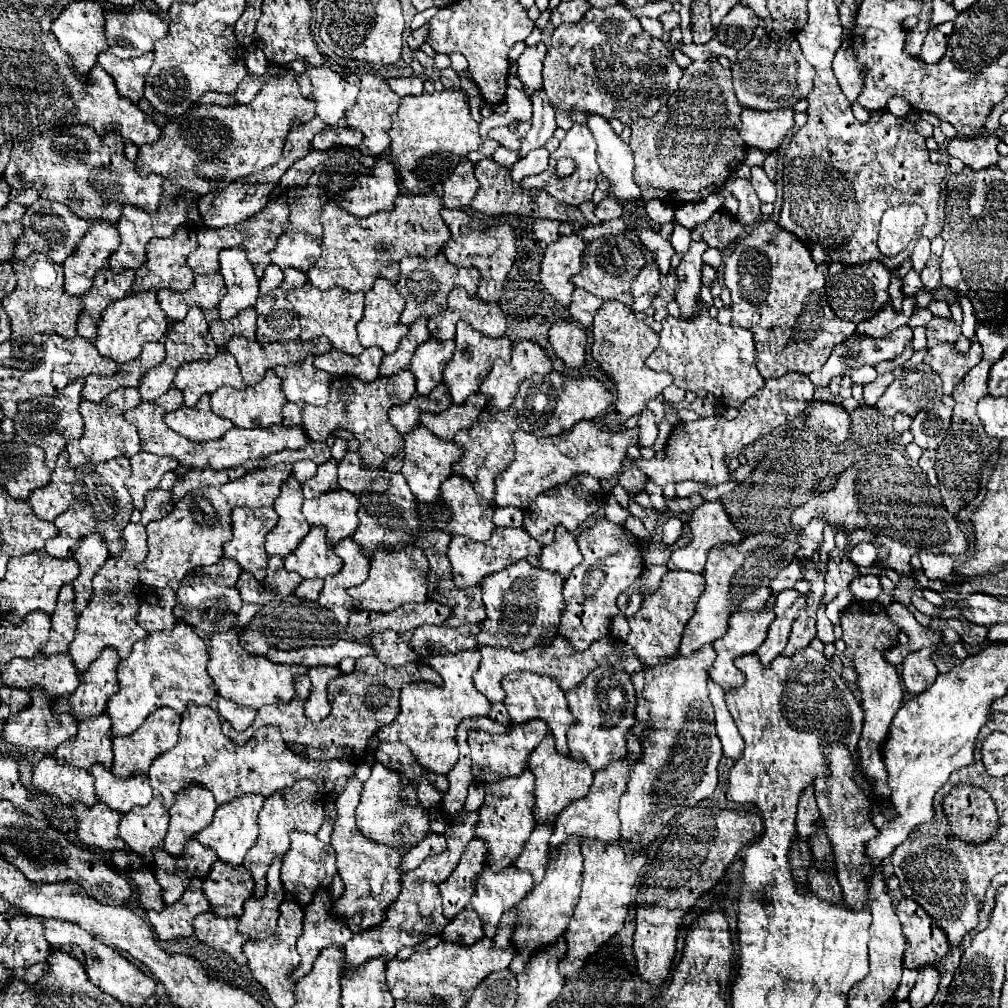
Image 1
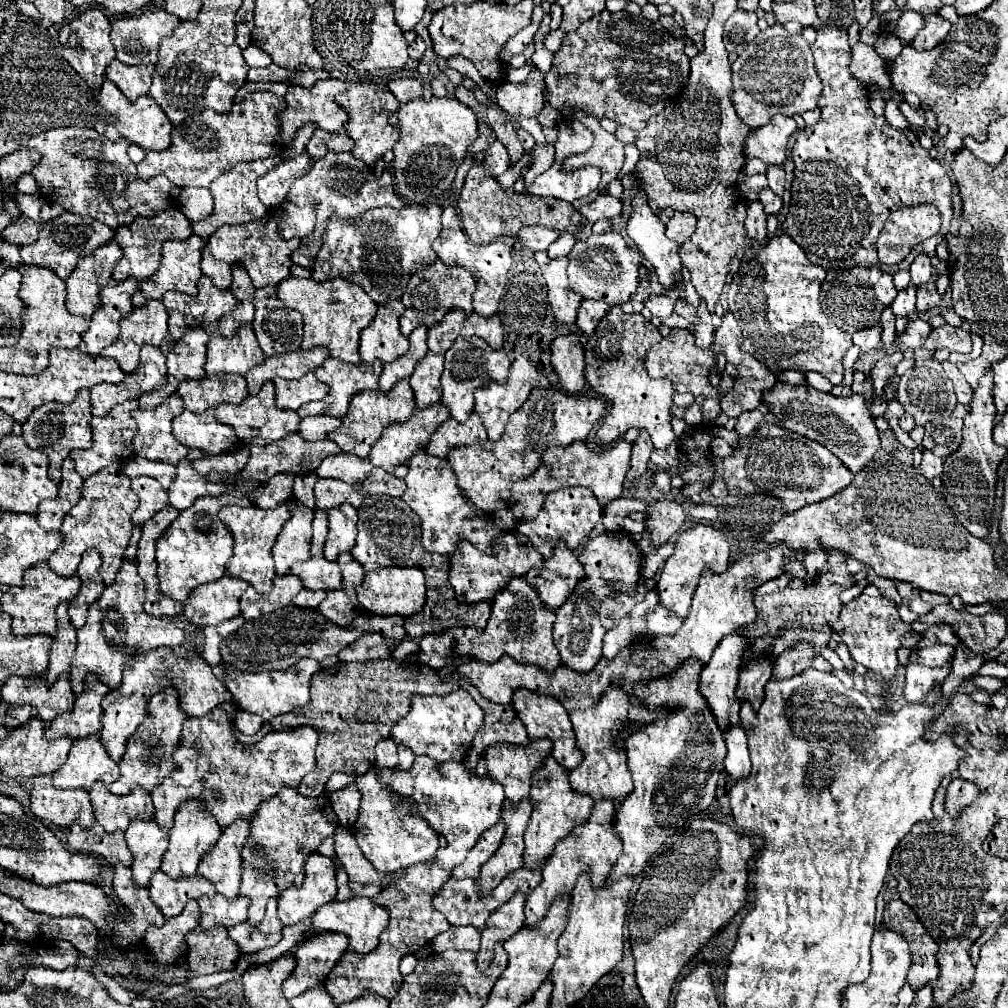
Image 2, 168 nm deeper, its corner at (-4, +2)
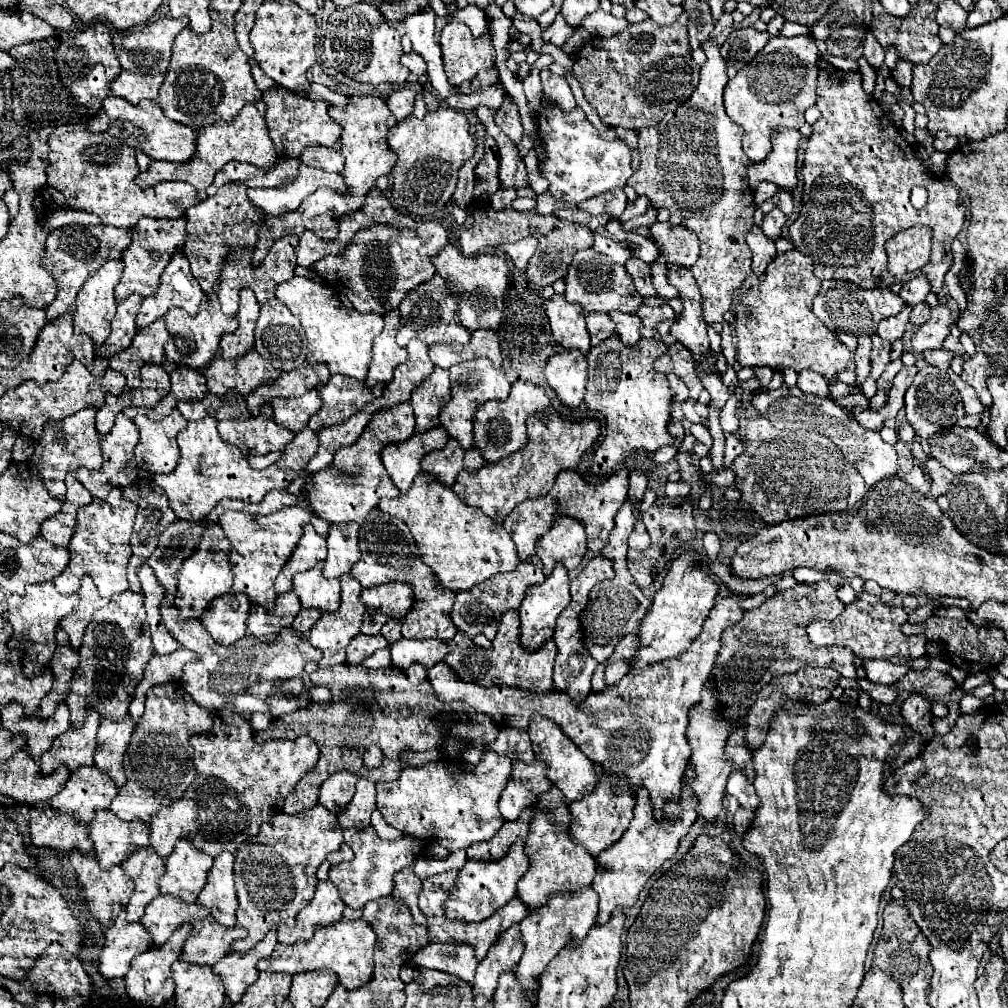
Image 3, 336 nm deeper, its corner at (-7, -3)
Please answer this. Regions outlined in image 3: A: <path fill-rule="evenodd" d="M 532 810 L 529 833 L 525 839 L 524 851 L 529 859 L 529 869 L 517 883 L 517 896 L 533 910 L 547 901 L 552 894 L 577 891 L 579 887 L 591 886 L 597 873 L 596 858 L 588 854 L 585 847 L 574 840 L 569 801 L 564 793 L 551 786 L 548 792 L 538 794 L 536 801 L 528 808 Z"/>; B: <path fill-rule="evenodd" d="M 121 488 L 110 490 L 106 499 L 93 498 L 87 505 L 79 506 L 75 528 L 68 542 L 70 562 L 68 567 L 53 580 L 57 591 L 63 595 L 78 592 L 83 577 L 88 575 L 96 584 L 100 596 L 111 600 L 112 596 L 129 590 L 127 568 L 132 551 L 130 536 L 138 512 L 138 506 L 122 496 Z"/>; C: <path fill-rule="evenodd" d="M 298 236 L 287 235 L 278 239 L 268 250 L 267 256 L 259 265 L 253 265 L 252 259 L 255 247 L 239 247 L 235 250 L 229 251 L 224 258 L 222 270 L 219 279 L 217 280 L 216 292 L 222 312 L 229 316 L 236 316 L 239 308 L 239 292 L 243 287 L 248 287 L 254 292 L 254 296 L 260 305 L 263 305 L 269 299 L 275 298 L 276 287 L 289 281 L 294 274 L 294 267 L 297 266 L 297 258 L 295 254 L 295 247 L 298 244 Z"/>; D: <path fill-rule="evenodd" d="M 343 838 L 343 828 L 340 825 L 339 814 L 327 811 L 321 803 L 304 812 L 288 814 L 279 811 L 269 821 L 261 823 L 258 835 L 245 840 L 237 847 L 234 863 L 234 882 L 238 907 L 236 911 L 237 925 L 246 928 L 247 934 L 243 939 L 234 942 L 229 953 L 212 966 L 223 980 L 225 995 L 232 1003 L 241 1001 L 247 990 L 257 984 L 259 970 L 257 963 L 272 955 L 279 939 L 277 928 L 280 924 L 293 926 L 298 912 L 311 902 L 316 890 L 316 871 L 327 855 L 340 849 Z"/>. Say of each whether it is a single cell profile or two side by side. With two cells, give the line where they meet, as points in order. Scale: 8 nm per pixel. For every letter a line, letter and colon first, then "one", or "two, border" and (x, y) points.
A: one
B: one
C: one
D: two, border (276, 928), (273, 927), (255, 945), (247, 950), (231, 950)

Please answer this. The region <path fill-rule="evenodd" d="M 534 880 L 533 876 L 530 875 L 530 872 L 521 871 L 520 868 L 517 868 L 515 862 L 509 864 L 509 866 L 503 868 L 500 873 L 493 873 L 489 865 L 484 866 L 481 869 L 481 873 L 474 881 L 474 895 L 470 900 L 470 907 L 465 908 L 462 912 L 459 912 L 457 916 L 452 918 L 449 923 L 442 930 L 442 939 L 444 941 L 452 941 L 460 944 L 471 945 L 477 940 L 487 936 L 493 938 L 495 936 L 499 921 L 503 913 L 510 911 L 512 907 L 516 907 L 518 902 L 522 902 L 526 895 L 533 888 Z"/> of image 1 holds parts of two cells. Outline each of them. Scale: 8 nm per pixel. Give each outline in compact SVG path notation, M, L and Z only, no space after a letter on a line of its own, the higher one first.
M515 862L503 868L500 873L493 873L489 865L481 869L481 873L474 881L474 895L470 900L470 908L473 908L483 924L484 936L493 938L495 936L499 921L503 913L516 907L518 902L522 902L526 895L533 888L534 880L530 872L521 871Z
M467 907L452 918L442 930L442 939L471 945L483 938L483 924L477 912Z

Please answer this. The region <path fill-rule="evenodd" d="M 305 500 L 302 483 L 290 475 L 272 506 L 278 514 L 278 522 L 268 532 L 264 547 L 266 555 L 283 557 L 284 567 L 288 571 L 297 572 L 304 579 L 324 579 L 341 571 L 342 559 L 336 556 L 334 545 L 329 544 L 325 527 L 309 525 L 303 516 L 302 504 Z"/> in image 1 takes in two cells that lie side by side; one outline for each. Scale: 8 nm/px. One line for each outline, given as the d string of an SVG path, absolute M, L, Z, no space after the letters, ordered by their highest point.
M290 475L272 506L278 514L278 522L267 534L264 544L266 555L278 555L285 559L309 533L311 525L302 514L305 500L302 483Z
M311 525L298 547L284 559L284 567L304 579L324 579L341 571L342 559L329 544L325 527Z

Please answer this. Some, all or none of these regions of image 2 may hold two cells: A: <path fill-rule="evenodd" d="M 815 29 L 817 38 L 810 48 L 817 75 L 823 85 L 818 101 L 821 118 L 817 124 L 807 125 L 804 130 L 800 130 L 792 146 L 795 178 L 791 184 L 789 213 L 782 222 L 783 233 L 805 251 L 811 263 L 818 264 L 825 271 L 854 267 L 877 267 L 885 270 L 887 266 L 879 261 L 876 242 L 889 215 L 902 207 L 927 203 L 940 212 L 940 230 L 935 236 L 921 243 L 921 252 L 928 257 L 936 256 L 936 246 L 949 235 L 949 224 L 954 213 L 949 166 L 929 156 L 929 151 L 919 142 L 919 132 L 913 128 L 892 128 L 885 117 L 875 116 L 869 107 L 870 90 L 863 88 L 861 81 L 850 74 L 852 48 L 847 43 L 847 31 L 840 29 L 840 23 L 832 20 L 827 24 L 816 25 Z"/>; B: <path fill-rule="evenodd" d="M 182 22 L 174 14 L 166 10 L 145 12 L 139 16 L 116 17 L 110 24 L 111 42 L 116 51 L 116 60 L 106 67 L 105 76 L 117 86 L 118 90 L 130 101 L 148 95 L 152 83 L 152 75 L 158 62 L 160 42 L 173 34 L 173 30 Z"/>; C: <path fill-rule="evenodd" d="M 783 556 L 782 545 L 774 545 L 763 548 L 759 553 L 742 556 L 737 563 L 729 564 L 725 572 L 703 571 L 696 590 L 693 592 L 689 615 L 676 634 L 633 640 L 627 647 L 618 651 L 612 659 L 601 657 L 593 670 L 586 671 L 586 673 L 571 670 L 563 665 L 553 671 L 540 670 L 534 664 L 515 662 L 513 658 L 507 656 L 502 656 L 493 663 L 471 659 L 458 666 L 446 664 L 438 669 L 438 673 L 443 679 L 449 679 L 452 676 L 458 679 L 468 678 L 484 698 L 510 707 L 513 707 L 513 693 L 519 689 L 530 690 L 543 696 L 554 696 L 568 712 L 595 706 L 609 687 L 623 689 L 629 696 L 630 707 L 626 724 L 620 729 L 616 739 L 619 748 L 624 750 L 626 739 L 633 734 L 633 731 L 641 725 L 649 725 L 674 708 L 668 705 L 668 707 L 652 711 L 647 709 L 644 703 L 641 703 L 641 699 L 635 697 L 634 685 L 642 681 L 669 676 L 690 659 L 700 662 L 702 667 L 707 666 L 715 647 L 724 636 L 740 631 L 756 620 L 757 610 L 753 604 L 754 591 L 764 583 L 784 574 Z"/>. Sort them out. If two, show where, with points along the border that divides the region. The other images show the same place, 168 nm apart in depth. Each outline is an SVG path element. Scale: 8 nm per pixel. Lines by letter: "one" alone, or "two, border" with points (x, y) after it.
A: one
B: two, border (116, 59), (129, 65), (149, 63), (155, 65)
C: one

